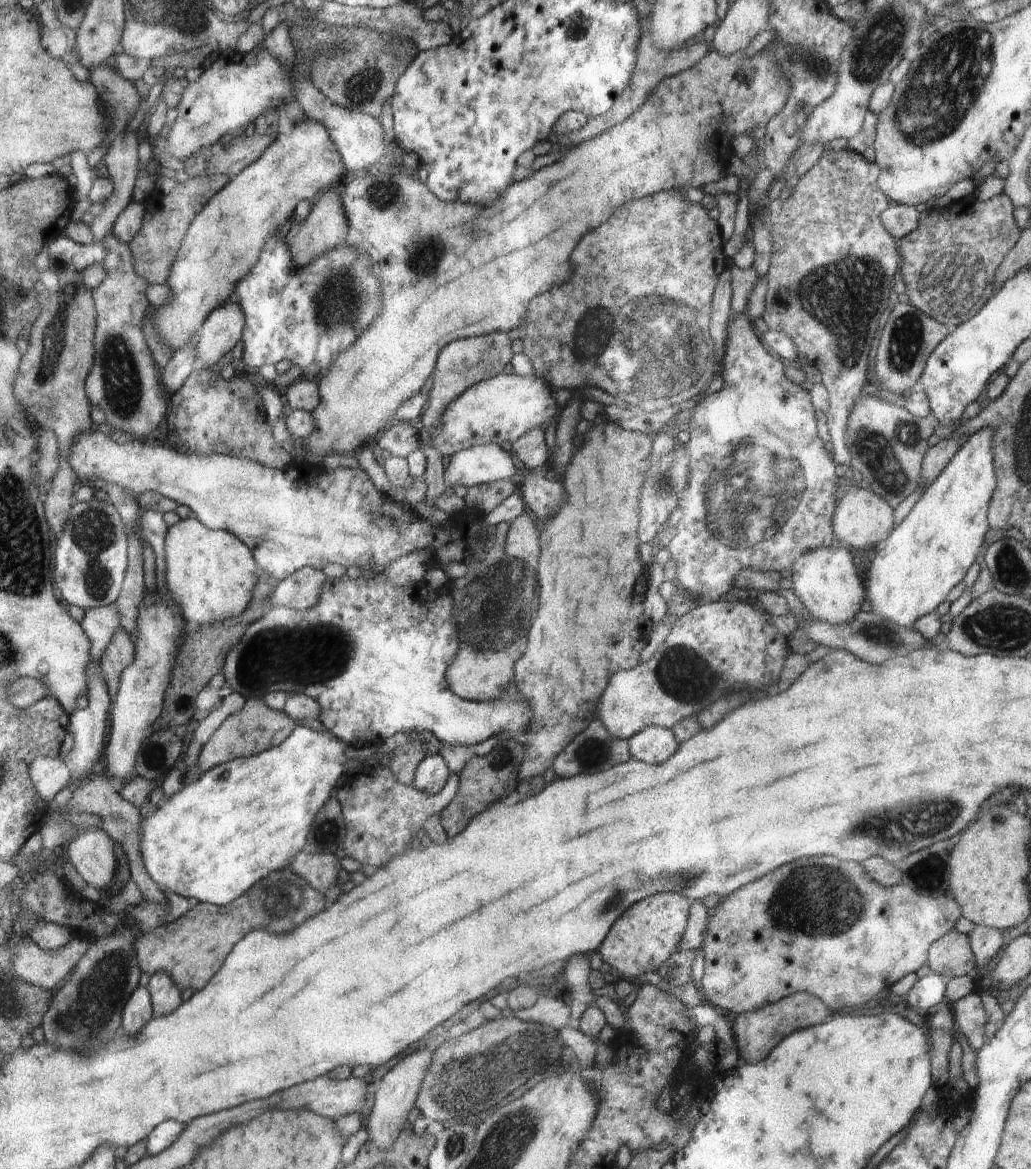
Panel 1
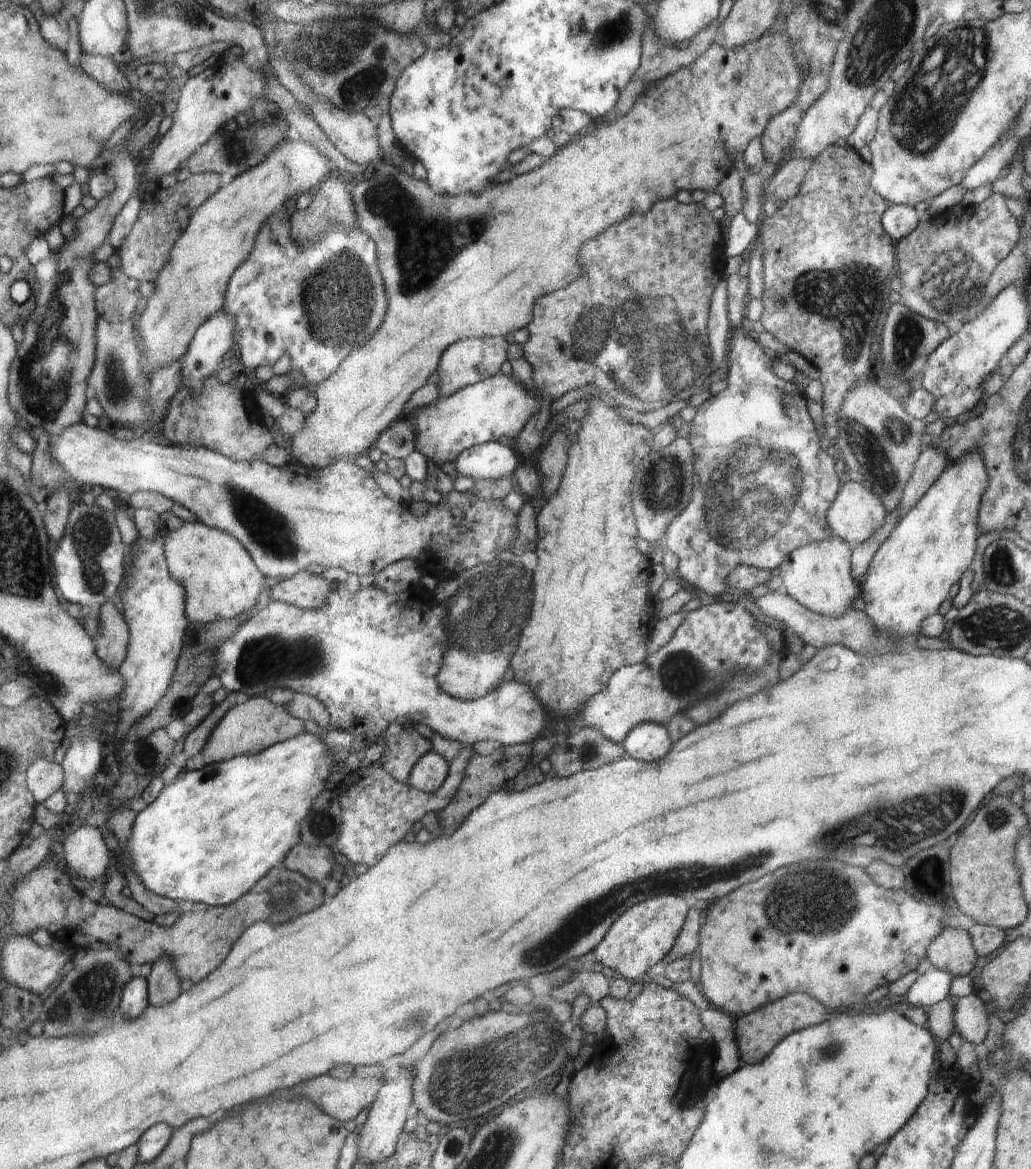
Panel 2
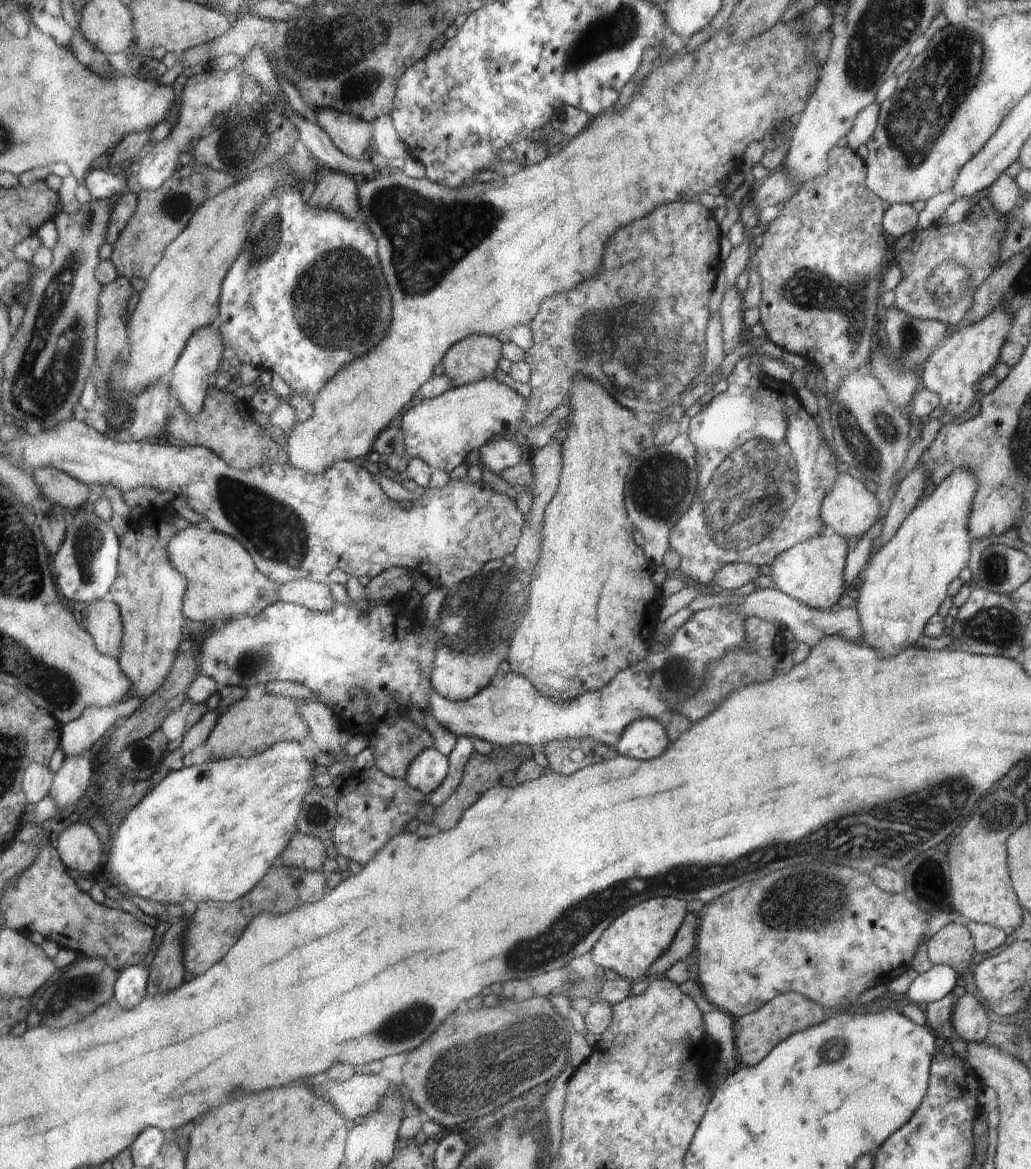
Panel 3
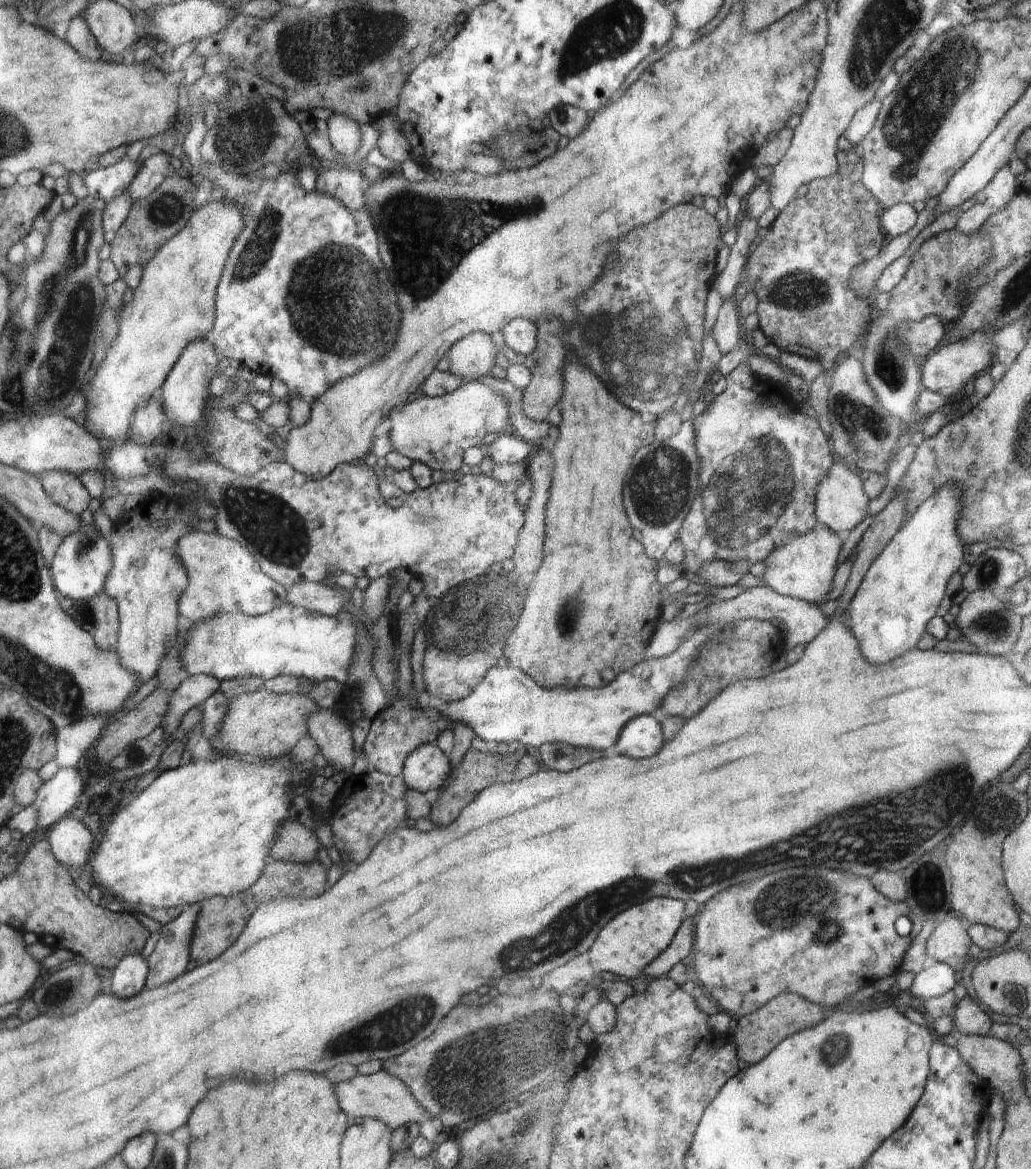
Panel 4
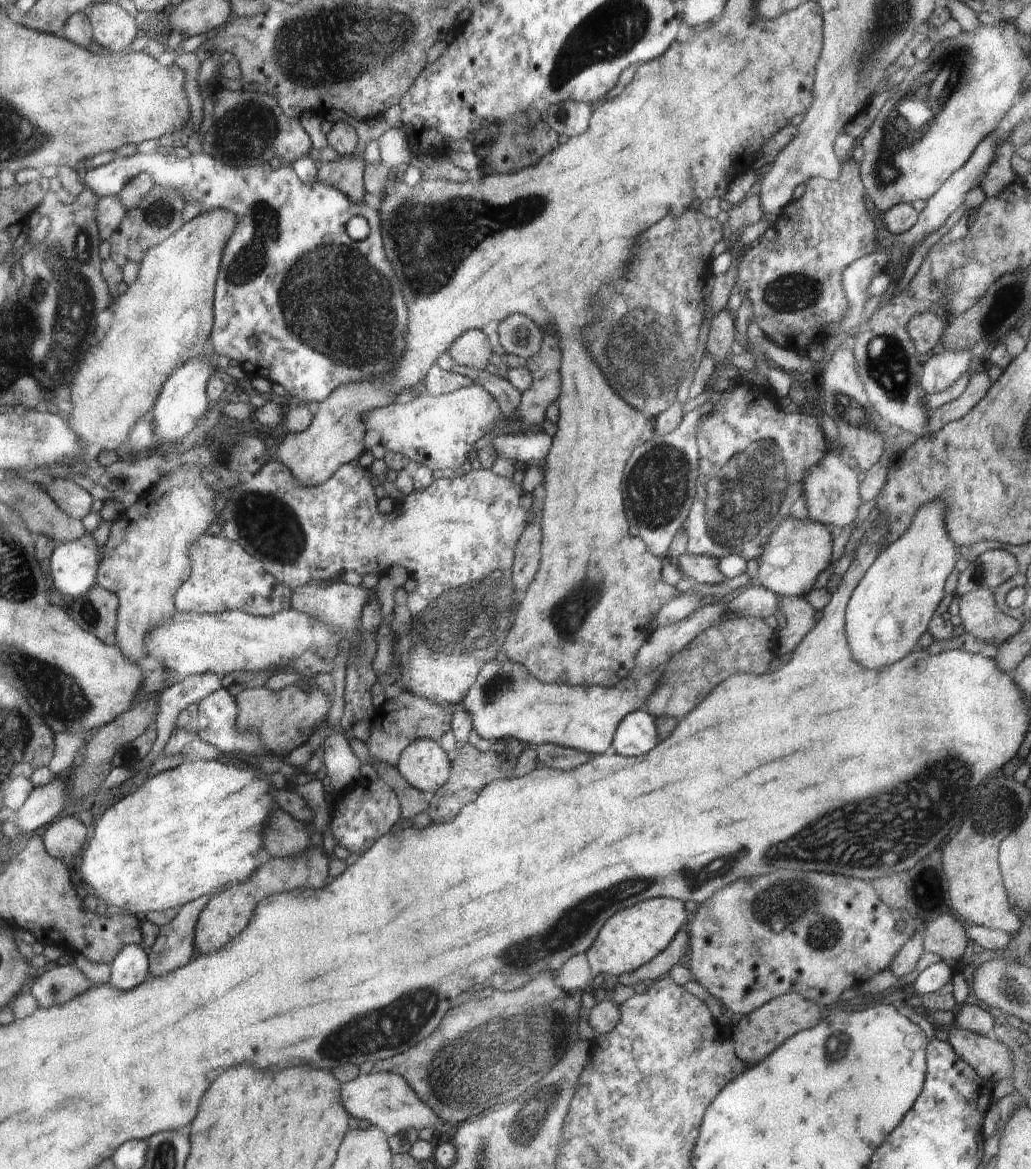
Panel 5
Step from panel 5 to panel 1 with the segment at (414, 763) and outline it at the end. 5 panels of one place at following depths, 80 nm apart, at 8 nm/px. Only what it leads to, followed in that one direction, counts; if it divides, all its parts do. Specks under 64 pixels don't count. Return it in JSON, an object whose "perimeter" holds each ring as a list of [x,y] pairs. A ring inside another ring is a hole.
{"perimeter":[[[437,753],[426,755],[416,769],[413,786],[422,792],[435,795],[444,790],[450,775],[445,757]]]}

